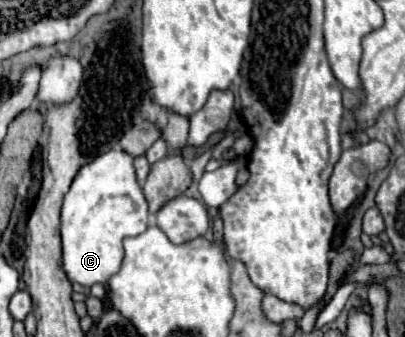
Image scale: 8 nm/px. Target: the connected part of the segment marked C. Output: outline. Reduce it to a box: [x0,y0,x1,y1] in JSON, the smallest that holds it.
[61,150,151,286]

